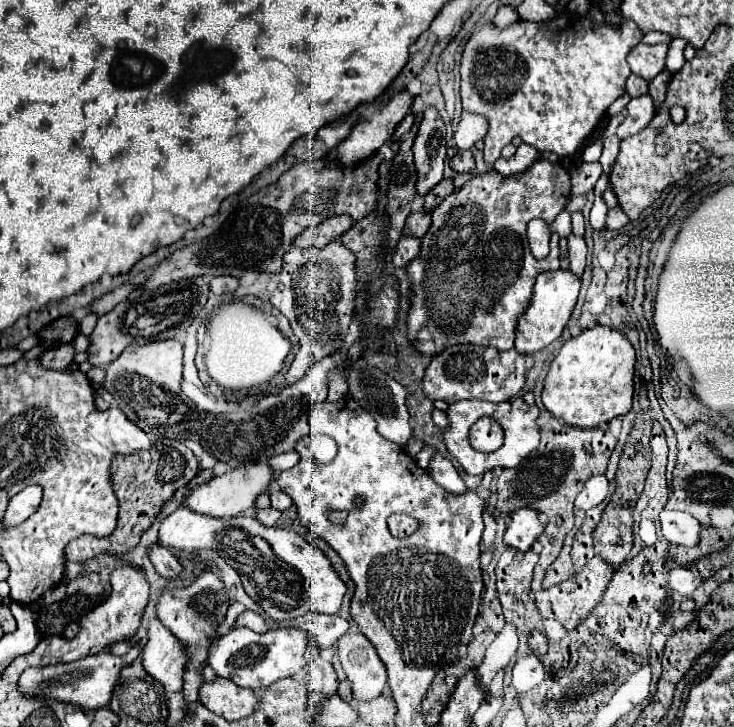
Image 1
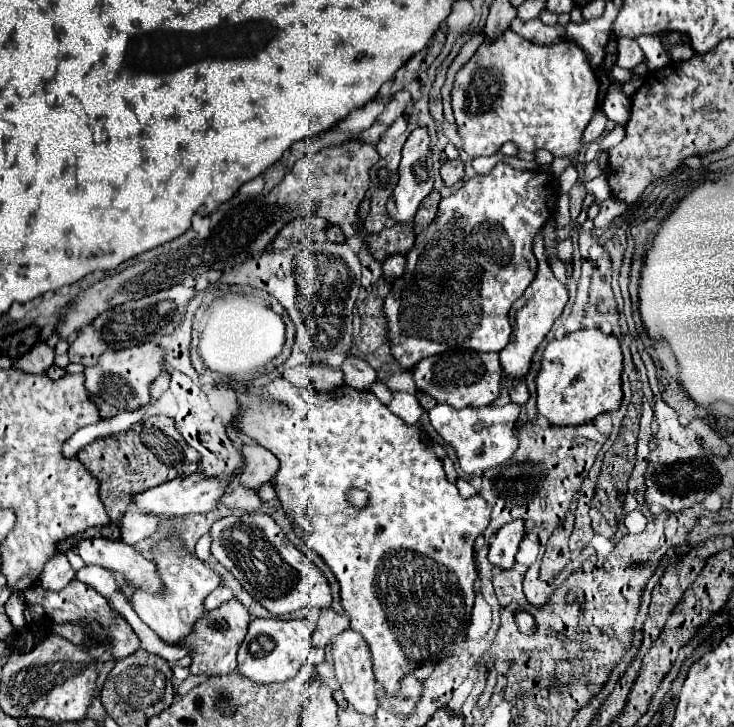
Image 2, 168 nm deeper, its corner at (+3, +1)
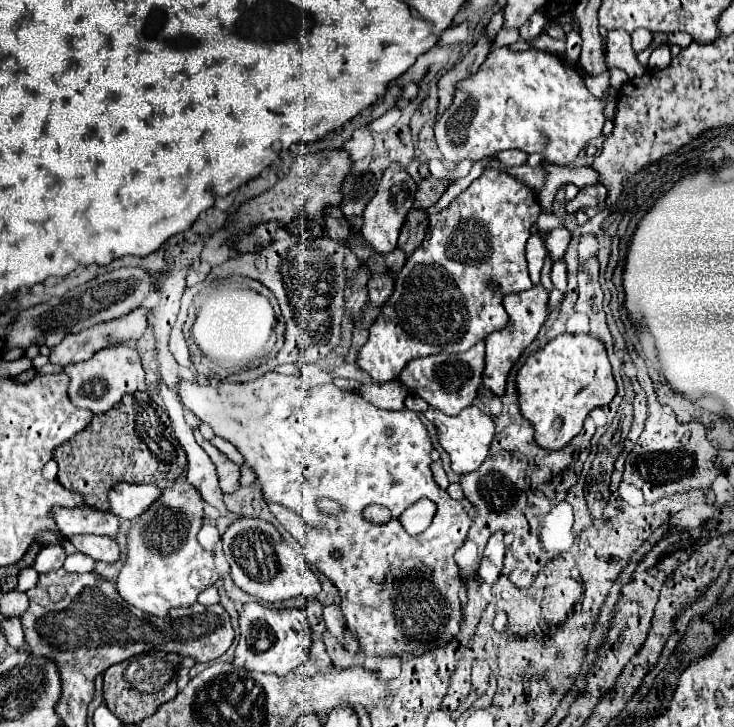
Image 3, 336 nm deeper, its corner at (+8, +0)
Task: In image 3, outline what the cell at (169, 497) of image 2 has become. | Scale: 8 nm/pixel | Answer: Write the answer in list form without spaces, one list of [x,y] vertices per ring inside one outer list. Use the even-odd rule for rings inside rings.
[[[118,483],[110,491],[110,509],[120,519],[136,519],[152,503],[162,497],[164,489],[160,485],[132,485],[132,483]]]

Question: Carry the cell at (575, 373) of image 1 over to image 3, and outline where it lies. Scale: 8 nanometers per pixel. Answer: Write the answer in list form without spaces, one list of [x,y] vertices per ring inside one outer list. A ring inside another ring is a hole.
[[[562,333],[554,337],[540,351],[530,355],[516,375],[516,387],[520,393],[520,411],[534,425],[536,429],[534,439],[538,439],[538,445],[542,443],[544,449],[564,447],[574,435],[580,433],[588,413],[596,407],[608,405],[616,395],[616,381],[612,375],[610,361],[606,357],[604,343],[592,335],[572,335],[572,333]]]

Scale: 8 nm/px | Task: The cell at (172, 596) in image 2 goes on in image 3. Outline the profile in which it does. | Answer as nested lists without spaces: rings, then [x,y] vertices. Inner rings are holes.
[[[188,481],[166,489],[158,499],[158,505],[152,505],[142,517],[132,521],[128,533],[128,555],[118,577],[120,597],[154,617],[168,617],[174,607],[194,605],[196,597],[220,579],[214,567],[214,555],[204,551],[196,541],[200,527],[202,499],[198,489]]]

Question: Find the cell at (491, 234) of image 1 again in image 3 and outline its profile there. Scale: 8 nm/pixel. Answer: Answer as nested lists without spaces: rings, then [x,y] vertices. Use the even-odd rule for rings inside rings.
[[[486,169],[444,211],[430,215],[426,237],[406,259],[406,265],[396,273],[394,293],[382,305],[380,315],[372,323],[368,343],[360,349],[358,365],[370,373],[374,381],[390,383],[396,381],[406,363],[416,357],[436,355],[442,351],[460,353],[474,347],[478,341],[484,341],[490,333],[500,331],[508,323],[508,313],[502,305],[504,295],[532,287],[524,247],[530,237],[530,227],[536,223],[540,213],[542,209],[534,189],[504,171]],[[486,281],[496,281],[500,285],[500,293],[492,293],[486,287]]]

